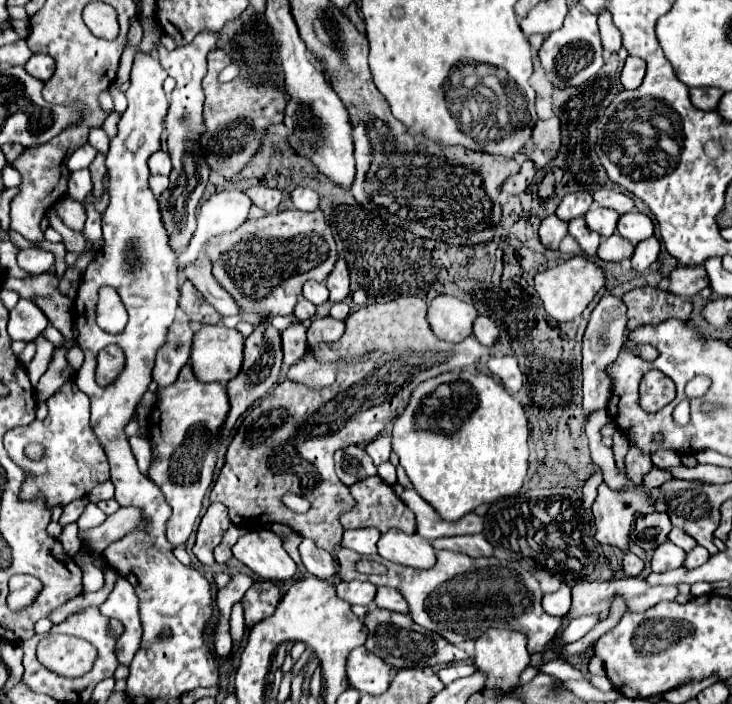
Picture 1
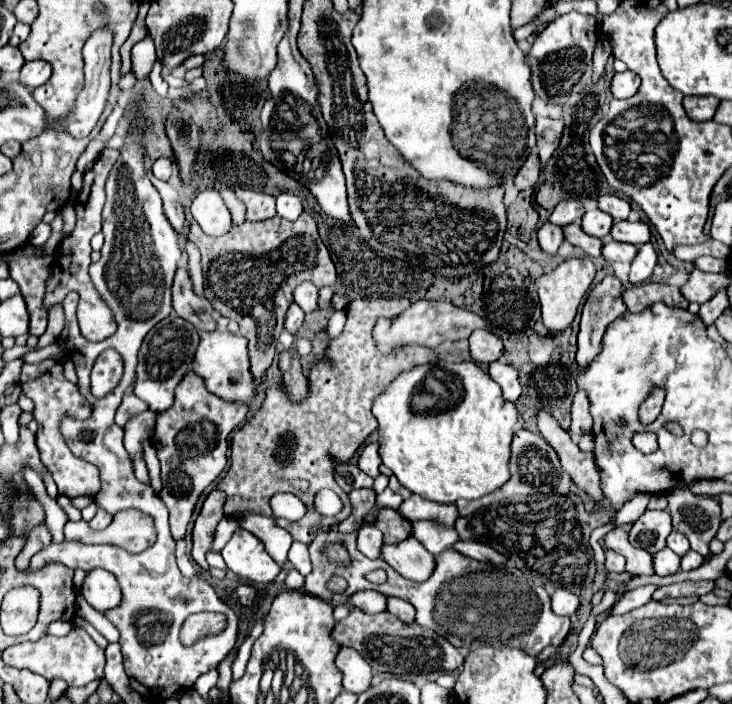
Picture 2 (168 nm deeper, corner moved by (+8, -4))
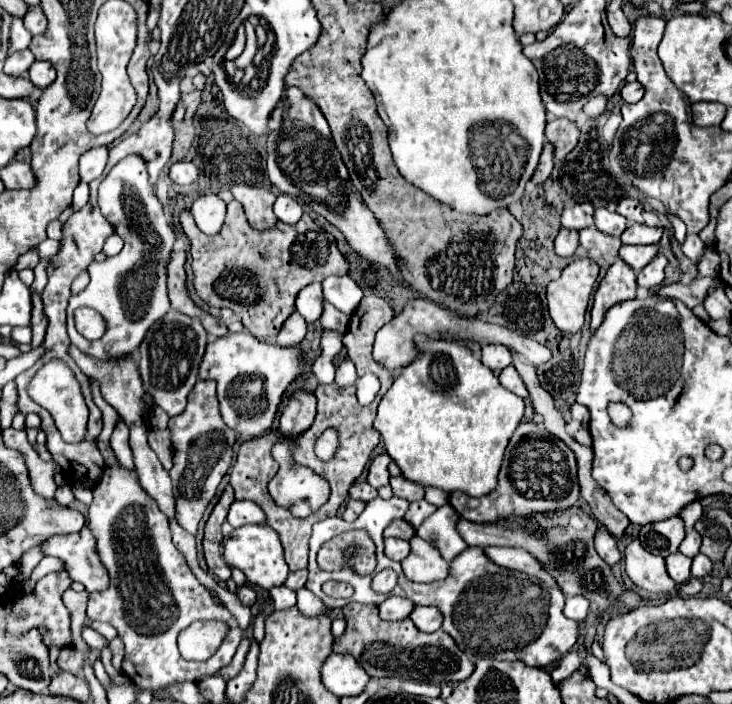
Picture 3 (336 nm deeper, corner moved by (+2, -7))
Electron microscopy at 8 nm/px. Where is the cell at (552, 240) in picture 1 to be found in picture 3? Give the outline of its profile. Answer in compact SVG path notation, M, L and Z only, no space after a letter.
M562 228L560 234L556 236L554 244L556 244L556 254L558 256L574 256L574 252L578 248L578 232Z

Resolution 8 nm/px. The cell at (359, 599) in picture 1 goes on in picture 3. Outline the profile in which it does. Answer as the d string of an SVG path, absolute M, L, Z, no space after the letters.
M388 596L388 600L382 602L378 608L380 608L382 620L406 620L410 616L410 612L414 610L414 606L416 604L412 600Z

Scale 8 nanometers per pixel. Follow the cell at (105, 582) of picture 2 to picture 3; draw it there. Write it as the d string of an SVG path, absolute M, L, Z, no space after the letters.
M86 526L80 532L50 536L40 548L44 556L60 558L68 576L74 582L82 582L88 592L108 588L108 572L98 560L96 540Z

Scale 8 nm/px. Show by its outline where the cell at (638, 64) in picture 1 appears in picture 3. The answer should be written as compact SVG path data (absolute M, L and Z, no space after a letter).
M638 82L626 84L626 86L620 90L620 96L622 96L624 102L638 102L638 100L642 98L642 94L644 94L644 88L642 88L642 84L638 84Z

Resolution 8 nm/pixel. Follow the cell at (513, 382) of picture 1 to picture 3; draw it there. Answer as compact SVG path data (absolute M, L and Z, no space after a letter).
M508 366L508 368L502 370L502 374L500 374L500 384L502 384L504 388L508 388L510 392L522 396L522 398L528 396L528 390L526 390L526 386L524 386L524 382L522 382L522 378L518 376L518 372L516 372L514 366Z

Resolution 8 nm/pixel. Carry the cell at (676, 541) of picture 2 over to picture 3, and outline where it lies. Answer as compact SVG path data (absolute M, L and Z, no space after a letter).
M690 530L684 538L684 542L680 544L680 552L686 554L686 556L694 556L700 552L700 544L702 544L702 536L696 532L696 530Z

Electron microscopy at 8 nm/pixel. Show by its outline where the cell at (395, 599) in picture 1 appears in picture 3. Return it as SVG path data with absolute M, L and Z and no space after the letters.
M416 606L414 612L410 614L410 620L422 630L422 632L436 632L442 626L442 612L434 606Z

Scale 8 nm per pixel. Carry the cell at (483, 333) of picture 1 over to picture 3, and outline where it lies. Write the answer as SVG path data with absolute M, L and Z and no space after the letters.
M488 344L482 346L482 364L488 366L492 372L502 372L512 362L510 350L502 344Z

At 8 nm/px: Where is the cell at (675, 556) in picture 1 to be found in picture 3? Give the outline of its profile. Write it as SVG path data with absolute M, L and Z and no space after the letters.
M680 552L666 556L666 566L668 566L668 574L674 582L684 584L686 580L690 580L690 564L692 560Z

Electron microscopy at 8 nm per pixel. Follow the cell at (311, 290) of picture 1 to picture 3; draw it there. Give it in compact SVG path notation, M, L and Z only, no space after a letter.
M308 284L306 288L300 290L296 298L296 310L304 316L306 322L316 322L320 318L322 304L324 304L324 296L320 284Z

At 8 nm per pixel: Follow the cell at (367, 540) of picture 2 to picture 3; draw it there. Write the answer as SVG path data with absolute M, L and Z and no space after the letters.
M386 538L386 540L384 540L384 544L386 544L386 556L388 556L388 558L392 558L392 560L402 562L402 560L410 554L410 542L406 542L406 540Z

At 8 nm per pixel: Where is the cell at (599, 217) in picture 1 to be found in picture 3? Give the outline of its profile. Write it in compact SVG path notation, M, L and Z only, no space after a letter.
M596 208L594 212L594 224L598 230L610 234L610 236L620 236L626 226L628 226L628 220L616 212L610 212L606 208Z

